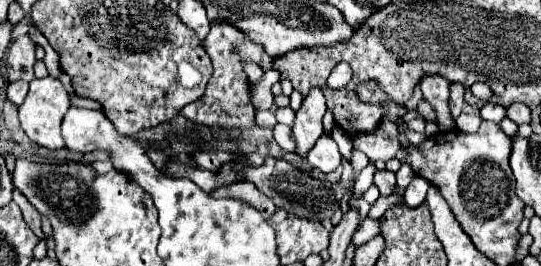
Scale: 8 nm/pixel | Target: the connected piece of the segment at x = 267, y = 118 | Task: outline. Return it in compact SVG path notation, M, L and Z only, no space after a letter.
M256 110L255 122L260 127L268 126L270 129L273 129L277 124L275 115L273 115L269 110Z

